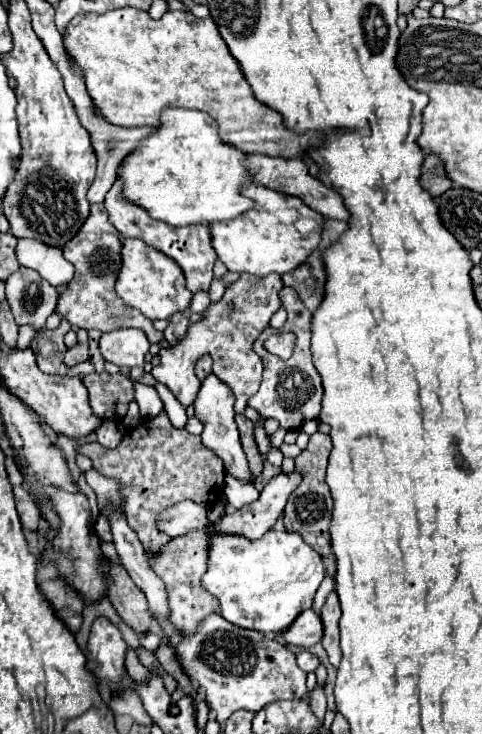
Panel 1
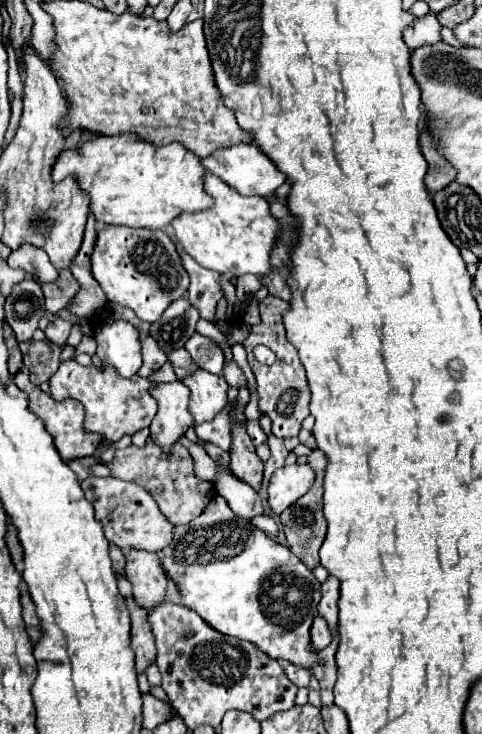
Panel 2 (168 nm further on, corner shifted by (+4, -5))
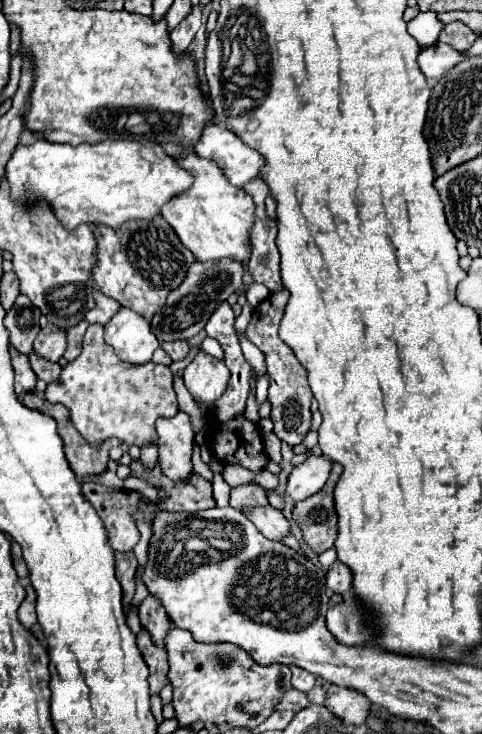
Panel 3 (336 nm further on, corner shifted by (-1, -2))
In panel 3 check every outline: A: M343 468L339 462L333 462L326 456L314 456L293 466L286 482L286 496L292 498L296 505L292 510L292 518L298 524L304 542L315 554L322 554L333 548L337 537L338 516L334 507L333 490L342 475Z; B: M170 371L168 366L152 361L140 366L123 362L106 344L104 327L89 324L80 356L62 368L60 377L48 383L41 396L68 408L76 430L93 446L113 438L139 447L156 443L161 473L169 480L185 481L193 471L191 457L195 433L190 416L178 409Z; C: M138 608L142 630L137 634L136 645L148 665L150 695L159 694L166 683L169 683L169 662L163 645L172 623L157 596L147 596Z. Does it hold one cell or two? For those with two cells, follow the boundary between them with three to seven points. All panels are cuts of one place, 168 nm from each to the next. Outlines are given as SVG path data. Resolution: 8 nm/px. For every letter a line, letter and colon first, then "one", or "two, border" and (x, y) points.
A: two, border (333, 462), (323, 486), (312, 495), (296, 503)
B: two, border (178, 411), (172, 416), (160, 416), (154, 422), (157, 436), (156, 443)
C: two, border (142, 628), (147, 631), (151, 639), (158, 646), (162, 647)

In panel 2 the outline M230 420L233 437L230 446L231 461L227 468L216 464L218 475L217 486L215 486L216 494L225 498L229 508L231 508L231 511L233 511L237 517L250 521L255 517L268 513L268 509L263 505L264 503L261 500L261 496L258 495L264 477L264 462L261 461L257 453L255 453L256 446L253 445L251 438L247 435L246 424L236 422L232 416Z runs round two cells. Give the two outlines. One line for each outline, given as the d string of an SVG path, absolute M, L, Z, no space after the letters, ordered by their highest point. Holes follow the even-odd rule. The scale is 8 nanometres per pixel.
M232 416L230 420L233 441L230 446L231 461L228 467L232 475L236 475L236 478L258 492L262 487L264 462L255 453L256 446L247 435L246 424L236 422Z
M216 464L216 471L218 475L216 494L225 498L229 508L237 517L250 521L268 513L258 492L236 478L236 475L232 475L229 467L223 468Z

